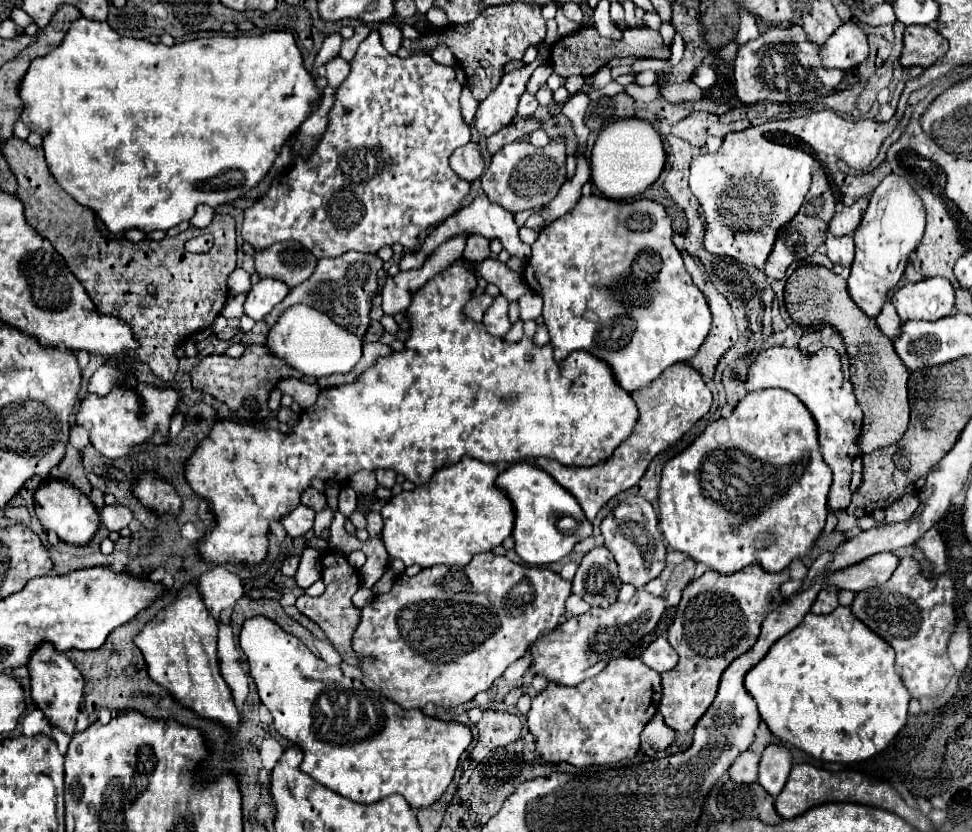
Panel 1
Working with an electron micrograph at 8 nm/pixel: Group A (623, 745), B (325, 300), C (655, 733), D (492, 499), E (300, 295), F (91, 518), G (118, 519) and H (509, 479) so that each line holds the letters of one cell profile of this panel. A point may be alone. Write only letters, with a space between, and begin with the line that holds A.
A
B E
C
D
F
G
H

